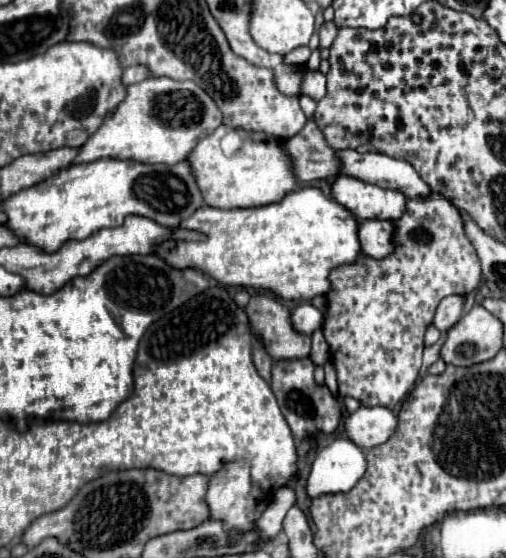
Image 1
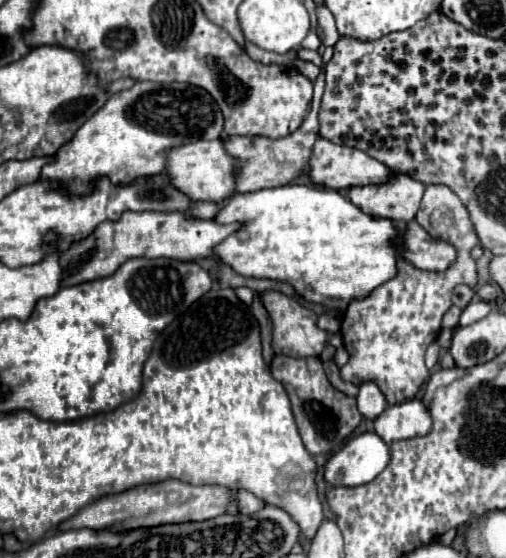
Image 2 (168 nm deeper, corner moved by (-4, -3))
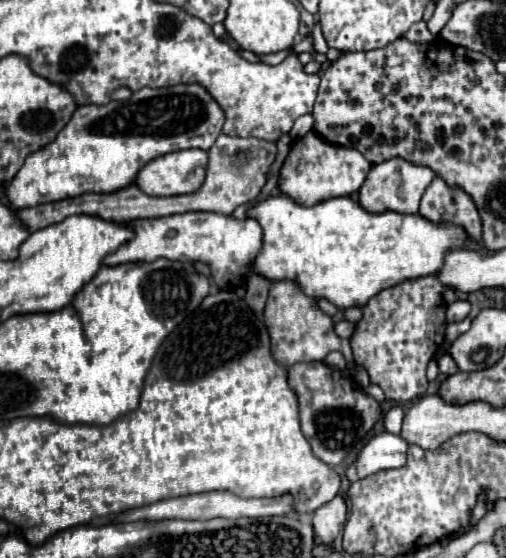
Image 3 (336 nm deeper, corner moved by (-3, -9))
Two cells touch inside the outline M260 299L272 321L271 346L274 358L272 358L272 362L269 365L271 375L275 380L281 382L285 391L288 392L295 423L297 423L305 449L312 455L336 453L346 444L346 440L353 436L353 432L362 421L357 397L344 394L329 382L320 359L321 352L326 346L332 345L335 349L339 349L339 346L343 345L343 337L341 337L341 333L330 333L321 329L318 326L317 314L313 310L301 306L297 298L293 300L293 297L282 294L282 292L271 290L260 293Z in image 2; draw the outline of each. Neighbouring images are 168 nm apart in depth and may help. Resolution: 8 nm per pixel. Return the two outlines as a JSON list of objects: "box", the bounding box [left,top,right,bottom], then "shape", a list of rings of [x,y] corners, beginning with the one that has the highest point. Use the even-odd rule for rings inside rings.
[{"box":[260,290,343,357],"shape":[[[275,290],[260,293],[260,299],[266,308],[272,321],[271,346],[274,355],[290,355],[290,357],[320,357],[326,346],[334,346],[339,349],[343,345],[341,333],[330,333],[318,326],[318,316],[310,310],[301,306],[296,298],[282,294]]]},{"box":[269,354,362,455],"shape":[[[279,354],[274,355],[269,367],[273,378],[281,382],[288,392],[305,449],[312,455],[339,451],[362,421],[357,397],[344,394],[329,382],[320,357],[299,358]]]}]

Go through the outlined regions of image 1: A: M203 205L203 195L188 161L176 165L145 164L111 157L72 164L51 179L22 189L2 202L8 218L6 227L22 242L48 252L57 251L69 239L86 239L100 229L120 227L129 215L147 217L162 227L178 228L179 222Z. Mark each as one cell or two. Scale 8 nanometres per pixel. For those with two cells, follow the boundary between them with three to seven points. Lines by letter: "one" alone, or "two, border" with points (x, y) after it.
A: one

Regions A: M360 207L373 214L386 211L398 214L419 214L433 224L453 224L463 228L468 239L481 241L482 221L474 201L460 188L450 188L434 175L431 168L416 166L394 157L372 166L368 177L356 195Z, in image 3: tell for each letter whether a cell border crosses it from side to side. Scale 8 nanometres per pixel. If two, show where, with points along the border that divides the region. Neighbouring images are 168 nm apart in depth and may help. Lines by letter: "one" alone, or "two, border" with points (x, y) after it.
A: two, border (435, 176), (423, 191), (417, 210), (418, 213)

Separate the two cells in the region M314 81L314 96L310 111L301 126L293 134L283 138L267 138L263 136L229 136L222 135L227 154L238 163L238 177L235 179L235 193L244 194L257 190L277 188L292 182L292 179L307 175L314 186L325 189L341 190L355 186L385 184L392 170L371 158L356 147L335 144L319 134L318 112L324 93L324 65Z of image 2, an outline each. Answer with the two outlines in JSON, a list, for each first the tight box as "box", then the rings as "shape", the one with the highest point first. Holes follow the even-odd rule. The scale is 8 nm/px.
[{"box":[222,65,324,194],"shape":[[[324,65],[314,81],[314,96],[310,111],[301,126],[293,134],[283,138],[267,138],[263,136],[229,136],[222,135],[227,154],[238,163],[238,177],[235,179],[235,193],[244,194],[257,190],[277,188],[292,182],[292,179],[306,175],[315,140],[319,137],[318,112],[324,93]]]},{"box":[306,135,392,191],"shape":[[[319,135],[313,146],[306,175],[314,186],[339,191],[342,188],[350,189],[355,186],[385,184],[391,172],[392,170],[385,164],[356,147],[335,144]]]}]

